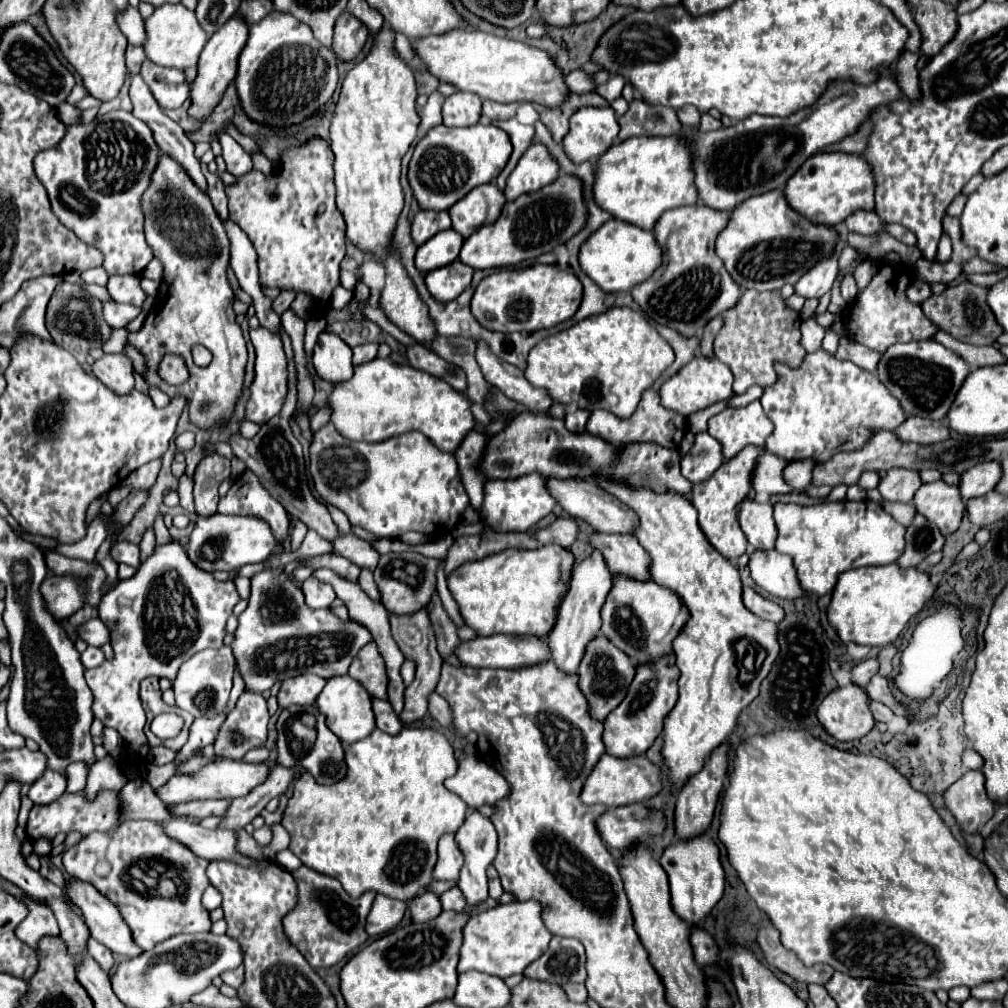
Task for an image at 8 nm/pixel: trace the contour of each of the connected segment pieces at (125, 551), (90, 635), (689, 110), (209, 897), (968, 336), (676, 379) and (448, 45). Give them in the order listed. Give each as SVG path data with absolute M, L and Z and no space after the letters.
M129 540L117 542L117 544L111 548L111 556L113 556L117 562L123 562L123 564L129 564L129 566L135 566L135 568L141 564L141 560L139 560L139 544L129 542Z
M91 618L81 626L79 638L83 638L89 646L103 646L109 642L109 626L101 622L101 618Z
M687 105L677 110L677 118L683 126L697 126L700 121L700 113L694 106Z
M209 886L203 894L203 906L207 910L213 910L217 906L221 906L221 894L217 894L217 888L215 886Z
M961 282L953 288L947 288L939 296L927 298L921 304L921 308L931 322L935 322L941 330L949 332L955 340L985 346L985 344L993 344L999 338L999 334L1003 332L999 322L993 318L993 310L989 310L987 294L989 294L987 286L977 286L973 282Z
M693 358L685 368L681 368L675 376L671 376L659 390L661 406L667 410L673 410L681 416L689 416L697 410L703 410L723 398L729 398L733 394L733 374L727 364L719 362L717 358Z
M451 30L441 36L427 36L413 42L417 56L429 74L455 84L463 92L479 94L485 100L503 104L531 102L541 106L561 106L569 94L565 74L551 54L511 38L499 38L481 30Z

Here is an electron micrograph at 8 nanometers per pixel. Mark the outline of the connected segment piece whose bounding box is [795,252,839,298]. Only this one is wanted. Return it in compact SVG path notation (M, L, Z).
M839 252L825 258L825 262L817 262L807 274L799 278L795 284L795 292L805 298L821 298L825 292L831 290L837 274L839 274Z

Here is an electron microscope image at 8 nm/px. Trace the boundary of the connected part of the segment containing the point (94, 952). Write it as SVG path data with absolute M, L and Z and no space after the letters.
M89 936L89 940L87 940L87 950L89 950L89 954L95 958L95 962L97 962L105 972L109 972L109 970L113 968L115 960L113 960L111 950L105 948L105 946L101 946L93 936Z

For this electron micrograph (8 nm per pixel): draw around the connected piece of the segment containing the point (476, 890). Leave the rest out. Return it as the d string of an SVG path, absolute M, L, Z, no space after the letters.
M473 810L455 838L465 856L457 886L469 904L477 904L487 898L485 870L497 854L497 830L489 818Z

